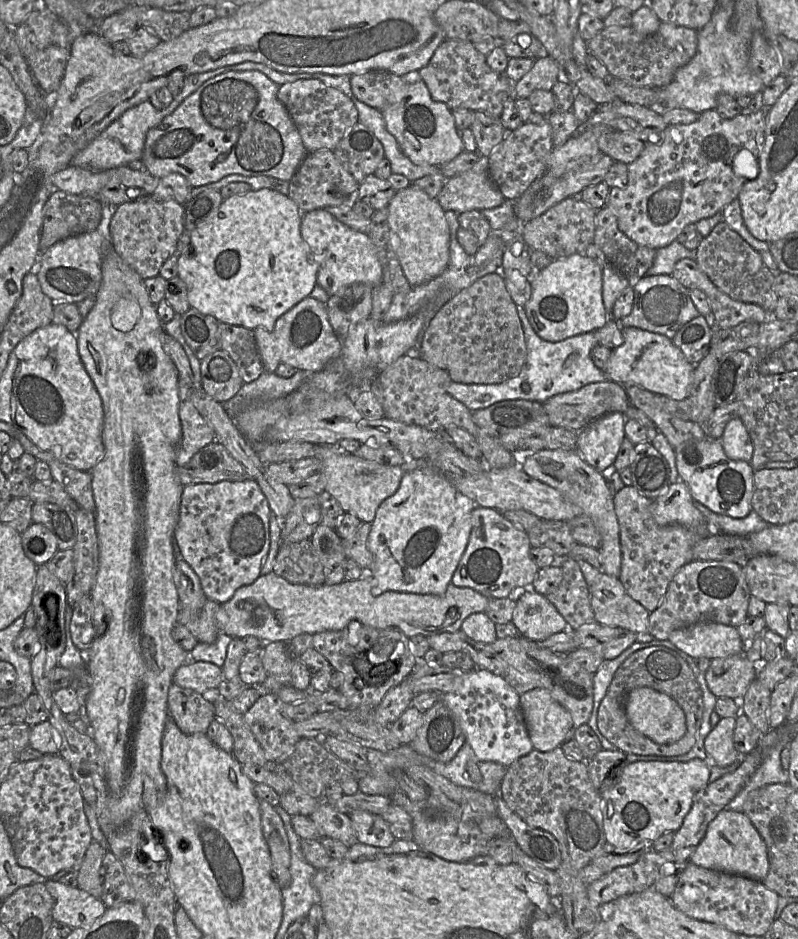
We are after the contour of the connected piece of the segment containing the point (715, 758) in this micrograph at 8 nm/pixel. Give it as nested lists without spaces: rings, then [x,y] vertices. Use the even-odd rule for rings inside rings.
[[[733,717],[721,718],[718,724],[707,735],[705,739],[705,750],[707,752],[708,757],[706,758],[705,761],[710,767],[713,765],[718,765],[720,767],[727,767],[737,762],[741,755],[747,755],[747,754],[740,754],[735,748],[734,741],[733,741],[735,725],[736,725],[736,718]]]

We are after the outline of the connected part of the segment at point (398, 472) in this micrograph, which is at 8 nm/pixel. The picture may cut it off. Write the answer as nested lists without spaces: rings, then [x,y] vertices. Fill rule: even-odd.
[[[316,445],[313,457],[320,460],[319,472],[324,474],[327,481],[325,490],[339,502],[345,513],[368,523],[373,522],[380,504],[398,490],[406,472],[400,466],[382,466],[356,457],[342,451],[336,445]]]

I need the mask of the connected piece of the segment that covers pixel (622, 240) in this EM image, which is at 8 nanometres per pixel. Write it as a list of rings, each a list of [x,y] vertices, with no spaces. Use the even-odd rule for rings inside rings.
[[[607,206],[598,209],[596,212],[594,243],[605,254],[608,262],[625,275],[630,282],[636,282],[645,276],[646,272],[653,265],[656,249],[640,245],[627,237],[619,229],[617,217]]]

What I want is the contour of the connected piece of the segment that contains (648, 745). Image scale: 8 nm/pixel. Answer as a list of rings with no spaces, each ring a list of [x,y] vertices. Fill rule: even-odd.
[[[650,646],[636,651],[617,669],[598,709],[601,733],[618,749],[638,755],[680,756],[688,753],[696,740],[703,721],[704,702],[701,687],[687,662],[675,651],[664,646]],[[650,687],[672,697],[684,711],[686,733],[671,744],[659,744],[636,730],[629,722],[624,702],[634,688]]]

